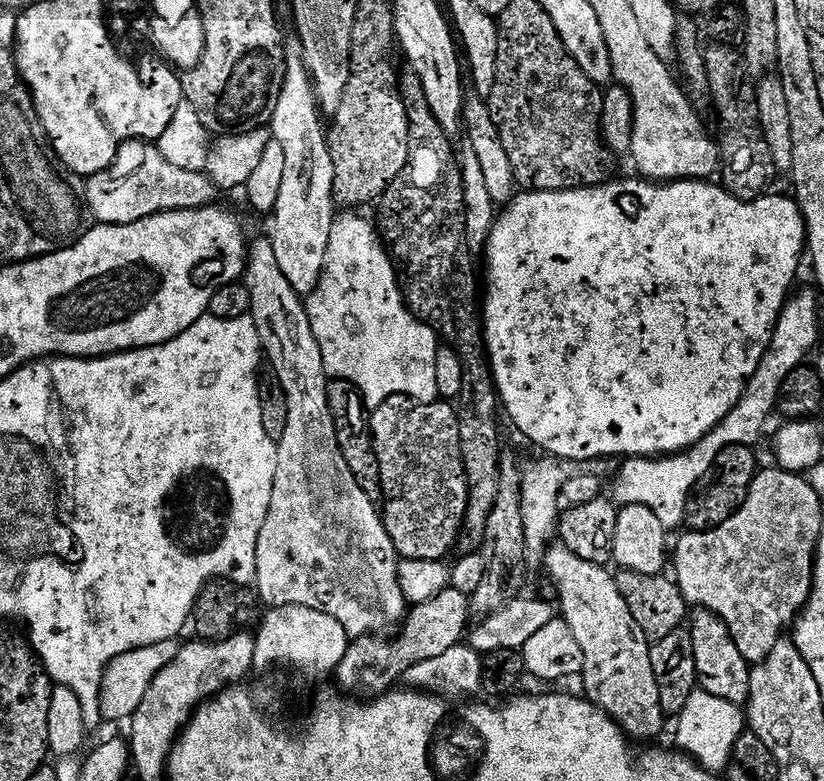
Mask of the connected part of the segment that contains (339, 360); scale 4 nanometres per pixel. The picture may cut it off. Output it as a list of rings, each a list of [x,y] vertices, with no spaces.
[[[344,214],[333,220],[330,246],[326,254],[324,272],[320,276],[320,285],[306,300],[310,326],[322,350],[324,371],[329,377],[352,385],[363,396],[365,405],[372,410],[389,403],[393,398],[407,398],[412,402],[435,401],[436,380],[438,381],[437,333],[427,328],[409,310],[401,281],[398,279],[398,268],[389,249],[382,243],[377,229],[373,225],[372,229],[366,221],[359,220],[356,216],[359,215]]]

